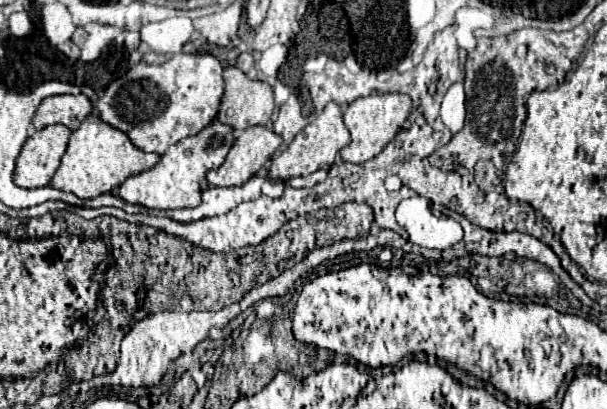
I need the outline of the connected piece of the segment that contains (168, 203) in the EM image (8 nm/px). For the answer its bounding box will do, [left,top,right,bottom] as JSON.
[118,120,234,210]

